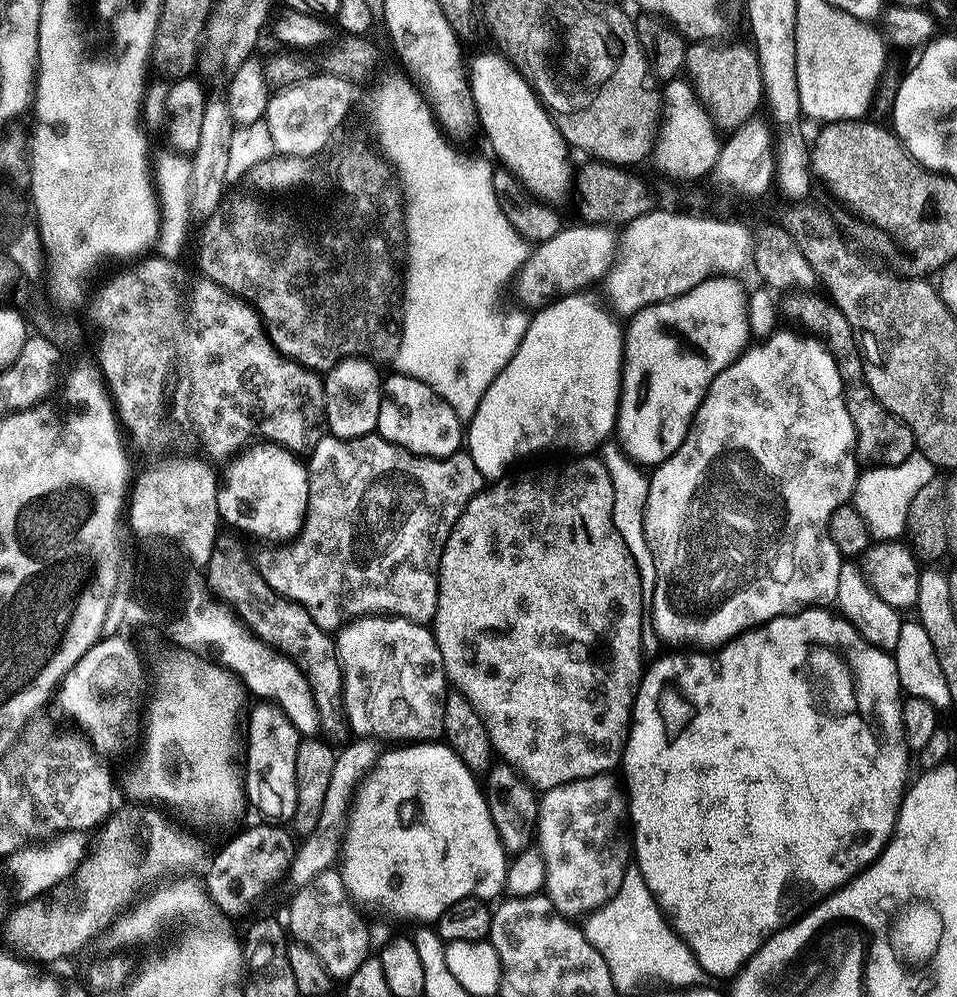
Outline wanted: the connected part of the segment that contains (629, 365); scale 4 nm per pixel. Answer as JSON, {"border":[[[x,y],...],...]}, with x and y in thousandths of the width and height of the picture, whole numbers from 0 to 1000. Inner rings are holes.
{"border":[[[746,277],[743,281],[735,281],[732,285],[725,287],[721,292],[714,293],[712,297],[703,297],[700,301],[675,307],[671,312],[661,315],[655,322],[652,335],[652,376],[648,379],[648,411],[644,415],[642,433],[645,438],[648,436],[646,444],[652,450],[652,455],[656,460],[665,462],[670,467],[684,467],[705,455],[708,447],[713,447],[719,434],[719,428],[723,426],[729,407],[736,402],[736,397],[740,394],[740,389],[746,383],[746,379],[751,373],[763,368],[773,357],[773,354],[783,348],[783,298],[780,296],[780,291],[777,293],[776,287],[769,281],[772,280],[760,277]]]}

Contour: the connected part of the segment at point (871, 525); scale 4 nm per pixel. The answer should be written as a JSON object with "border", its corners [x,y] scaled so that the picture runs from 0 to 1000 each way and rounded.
{"border":[[[955,452],[943,463],[907,467],[896,476],[888,505],[897,512],[897,516],[901,516],[912,543],[940,542],[946,537],[955,495],[959,495],[959,491],[963,491],[963,487],[968,487],[968,483],[972,483],[979,473],[980,470],[972,463],[972,459]]]}

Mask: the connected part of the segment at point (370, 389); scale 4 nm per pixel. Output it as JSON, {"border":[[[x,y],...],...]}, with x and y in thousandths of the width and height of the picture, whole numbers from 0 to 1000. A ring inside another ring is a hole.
{"border":[[[362,357],[338,378],[341,429],[354,441],[369,441],[393,433],[399,373],[396,373],[387,362],[388,360],[379,357]]]}

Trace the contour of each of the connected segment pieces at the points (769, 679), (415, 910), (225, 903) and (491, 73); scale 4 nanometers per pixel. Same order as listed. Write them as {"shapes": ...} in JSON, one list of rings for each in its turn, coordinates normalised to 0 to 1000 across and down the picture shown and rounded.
{"shapes":[[[[850,608],[847,610],[837,610],[834,614],[829,614],[821,618],[814,618],[808,622],[801,622],[799,626],[793,626],[790,630],[783,630],[782,633],[773,635],[760,646],[752,647],[751,650],[743,654],[740,652],[702,652],[699,658],[690,658],[685,663],[678,665],[674,669],[669,680],[669,691],[665,694],[665,703],[660,706],[660,724],[656,727],[656,743],[652,746],[652,757],[650,759],[650,771],[652,770],[651,785],[654,787],[654,801],[656,803],[656,816],[658,819],[658,843],[662,848],[662,867],[668,871],[679,897],[685,902],[685,908],[694,916],[699,927],[705,931],[711,940],[719,946],[719,952],[725,957],[725,961],[734,969],[734,973],[741,980],[761,979],[768,980],[769,976],[776,971],[778,965],[791,955],[803,940],[816,931],[828,926],[837,917],[844,914],[850,907],[857,906],[862,899],[873,895],[874,892],[886,886],[890,880],[903,874],[907,868],[911,867],[920,860],[920,855],[932,842],[936,832],[936,821],[940,815],[940,805],[945,803],[947,787],[950,785],[949,778],[949,757],[951,751],[945,744],[945,725],[943,724],[943,691],[938,672],[936,671],[936,659],[933,655],[924,654],[921,650],[914,650],[888,623],[873,613],[861,608]]],[[[426,744],[421,748],[412,748],[408,754],[398,753],[393,759],[393,764],[385,774],[383,778],[376,783],[370,797],[366,802],[359,842],[357,844],[357,858],[353,863],[353,874],[359,891],[365,900],[373,908],[386,907],[389,911],[398,911],[401,915],[406,915],[410,919],[415,919],[418,923],[439,923],[435,925],[451,925],[456,923],[464,914],[475,912],[480,903],[496,897],[501,902],[510,905],[513,899],[518,899],[528,894],[528,883],[531,877],[532,860],[529,858],[525,845],[520,841],[520,832],[512,820],[510,811],[510,800],[507,791],[502,786],[495,775],[492,774],[479,760],[479,756],[466,744]]],[[[284,824],[272,825],[276,826],[268,826],[264,830],[259,830],[256,835],[249,836],[248,839],[223,861],[222,868],[217,871],[217,879],[215,878],[217,900],[220,901],[222,904],[234,914],[235,919],[239,921],[257,918],[259,911],[255,906],[257,906],[258,903],[268,903],[271,899],[278,898],[296,879],[298,882],[305,873],[305,862],[309,859],[311,850],[306,836],[302,834],[300,829],[289,828]]],[[[521,51],[506,52],[503,56],[492,57],[491,83],[493,85],[493,97],[497,103],[497,118],[504,129],[504,136],[510,139],[514,152],[524,160],[526,168],[534,173],[557,197],[568,203],[581,203],[594,193],[594,188],[599,188],[600,173],[598,177],[598,164],[594,161],[596,146],[589,140],[589,135],[581,129],[580,119],[572,108],[564,103],[560,91],[552,85],[552,79],[532,64],[531,59]]]]}

